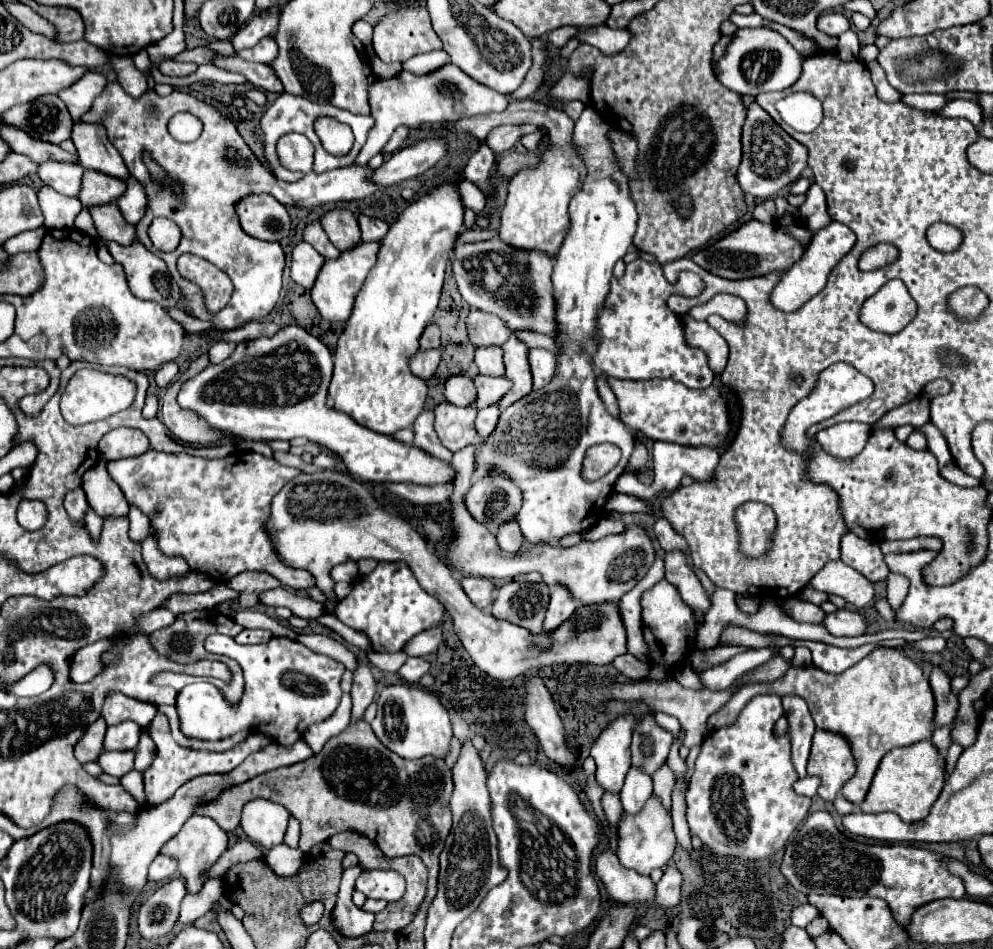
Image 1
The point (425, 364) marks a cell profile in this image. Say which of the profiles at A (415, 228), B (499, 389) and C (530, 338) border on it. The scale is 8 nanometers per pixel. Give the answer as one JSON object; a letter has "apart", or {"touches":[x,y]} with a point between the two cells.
{"A":{"touches":[411,370]},"B":"apart","C":"apart"}

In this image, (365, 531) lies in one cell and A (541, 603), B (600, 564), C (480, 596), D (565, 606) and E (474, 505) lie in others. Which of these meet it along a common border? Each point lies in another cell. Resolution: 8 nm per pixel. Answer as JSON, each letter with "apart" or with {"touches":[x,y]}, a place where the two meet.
{"A":{"touches":[514,623]},"B":{"touches":[597,604]},"C":{"touches":[469,598]},"D":{"touches":[562,621]},"E":"apart"}

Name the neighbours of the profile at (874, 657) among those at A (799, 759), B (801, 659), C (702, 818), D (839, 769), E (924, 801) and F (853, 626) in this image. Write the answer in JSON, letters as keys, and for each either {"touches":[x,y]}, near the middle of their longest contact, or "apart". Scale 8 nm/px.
{"A":{"touches":[807,707]},"B":{"touches":[801,666]},"C":{"touches":[743,708]},"D":{"touches":[850,750]},"E":{"touches":[881,760]},"F":"apart"}

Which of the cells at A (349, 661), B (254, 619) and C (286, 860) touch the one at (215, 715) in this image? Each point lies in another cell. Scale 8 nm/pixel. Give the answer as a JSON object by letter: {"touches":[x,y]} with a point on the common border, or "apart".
{"A":{"touches":[321,653]},"B":{"touches":[285,637]},"C":"apart"}

